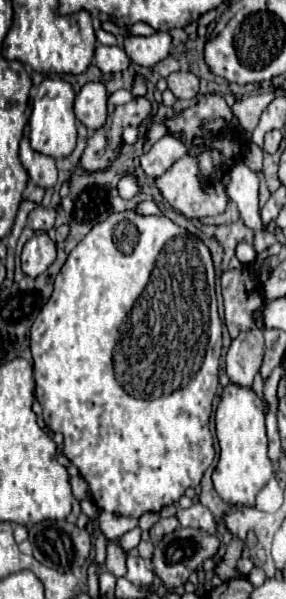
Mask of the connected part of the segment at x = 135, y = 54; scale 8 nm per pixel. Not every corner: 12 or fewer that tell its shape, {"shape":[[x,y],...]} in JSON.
{"shape":[[170,33],[126,37],[124,51],[140,67],[168,57]]}

